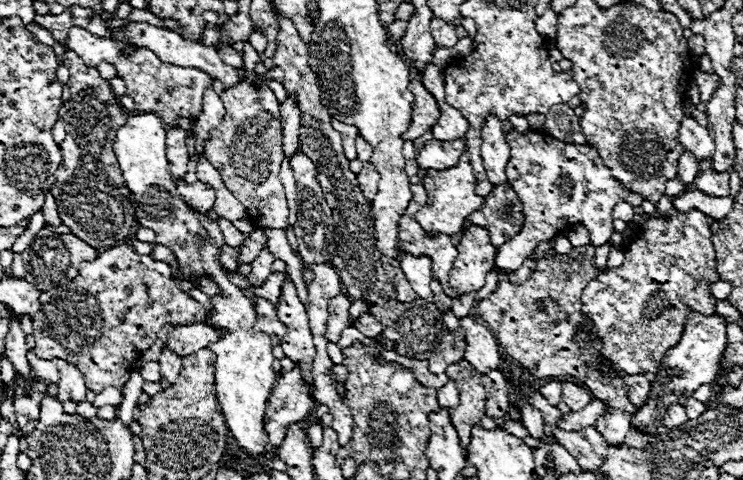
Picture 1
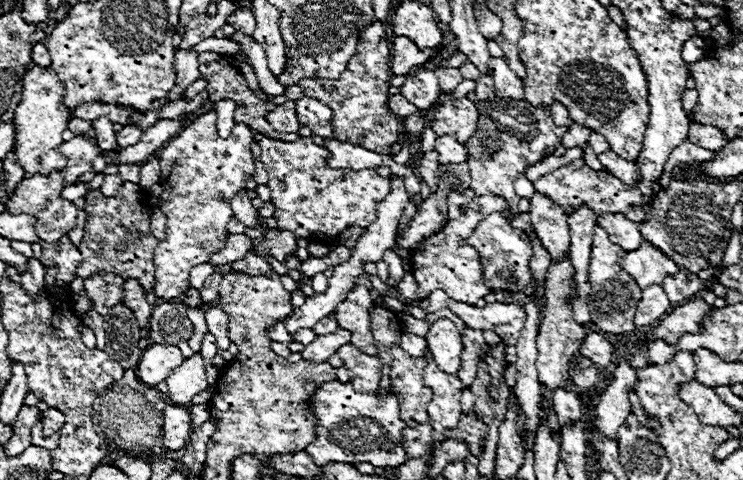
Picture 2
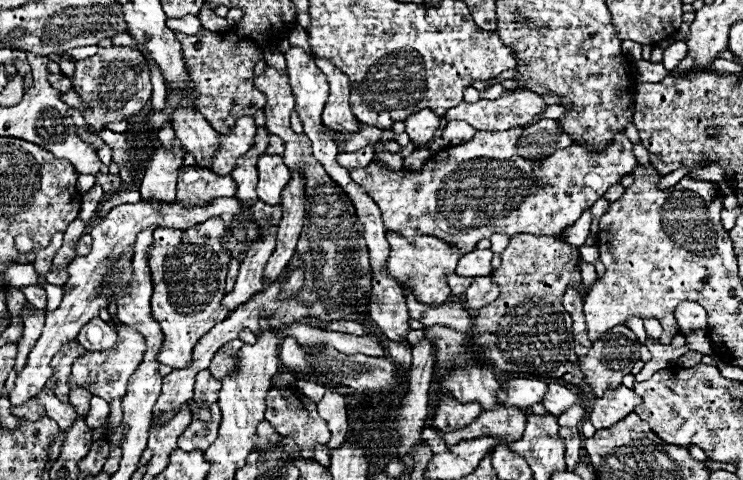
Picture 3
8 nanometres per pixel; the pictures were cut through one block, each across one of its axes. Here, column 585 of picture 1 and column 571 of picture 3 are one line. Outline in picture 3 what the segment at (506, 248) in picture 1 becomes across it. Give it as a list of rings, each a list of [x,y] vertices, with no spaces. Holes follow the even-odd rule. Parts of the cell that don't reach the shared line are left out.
[[[522,126],[502,132],[476,132],[468,142],[434,154],[422,170],[394,171],[372,162],[368,168],[352,170],[350,176],[374,198],[388,232],[400,236],[440,236],[460,244],[460,254],[466,254],[476,248],[478,240],[494,232],[508,236],[564,236],[596,200],[604,198],[610,186],[620,184],[636,168],[632,142],[624,130],[616,132],[600,152],[572,144],[542,160],[526,160],[518,154],[520,136]]]

